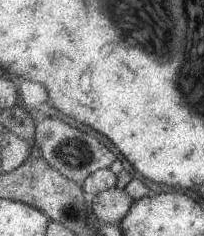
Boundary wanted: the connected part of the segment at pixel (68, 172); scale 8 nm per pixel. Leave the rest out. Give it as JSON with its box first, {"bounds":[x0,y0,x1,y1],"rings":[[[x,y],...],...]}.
{"bounds":[34,117,118,185],"rings":[[[44,117],[35,126],[34,142],[37,142],[42,157],[54,169],[81,185],[95,171],[110,167],[118,159],[116,153],[112,153],[98,137],[94,137],[92,133],[82,131],[78,127],[72,127],[58,117]]]}

